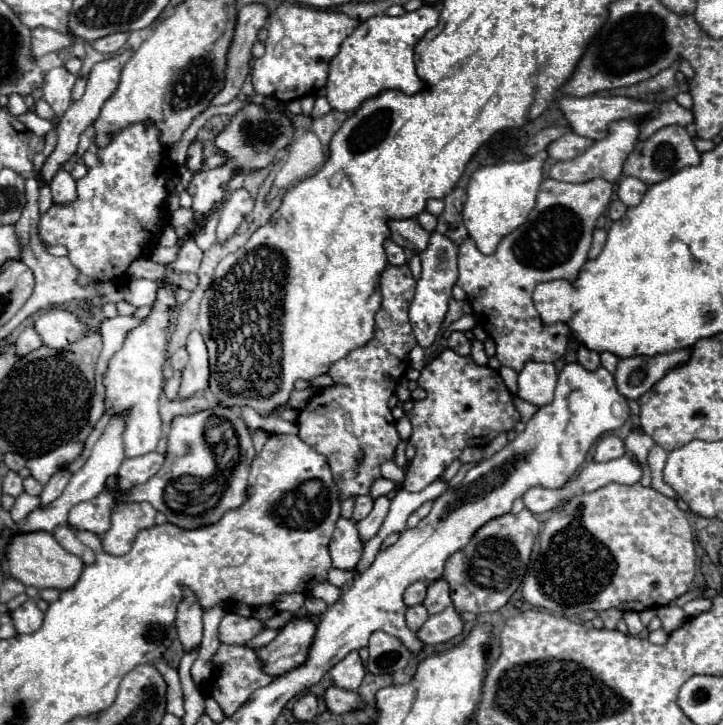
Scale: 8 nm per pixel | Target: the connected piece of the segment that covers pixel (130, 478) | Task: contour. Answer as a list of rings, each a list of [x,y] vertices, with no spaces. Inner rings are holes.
[[[150,452],[144,456],[124,460],[118,470],[120,486],[128,488],[128,486],[144,484],[148,478],[152,478],[162,468],[164,460],[166,460],[166,454],[158,454],[158,452]]]

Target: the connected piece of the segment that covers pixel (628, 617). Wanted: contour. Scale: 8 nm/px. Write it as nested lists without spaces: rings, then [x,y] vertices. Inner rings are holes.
[[[624,612],[624,622],[626,622],[626,626],[628,626],[628,632],[634,634],[634,636],[644,630],[644,624],[640,622],[638,612]]]

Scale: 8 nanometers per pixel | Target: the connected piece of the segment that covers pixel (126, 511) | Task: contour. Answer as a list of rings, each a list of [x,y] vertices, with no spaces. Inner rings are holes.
[[[132,502],[132,504],[114,506],[112,524],[108,532],[100,534],[104,552],[112,556],[128,554],[138,532],[154,526],[154,516],[156,516],[156,510],[148,502],[142,502],[142,504]]]

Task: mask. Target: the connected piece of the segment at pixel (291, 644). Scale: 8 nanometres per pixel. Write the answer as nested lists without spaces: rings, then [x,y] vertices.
[[[296,616],[284,628],[276,640],[260,648],[260,660],[264,662],[264,672],[272,676],[288,674],[290,670],[302,666],[308,660],[308,652],[316,634],[316,624],[308,618]]]

